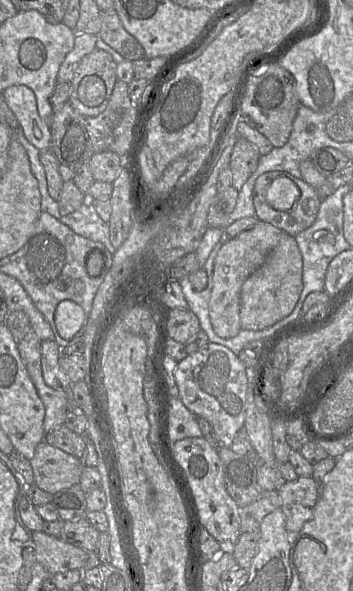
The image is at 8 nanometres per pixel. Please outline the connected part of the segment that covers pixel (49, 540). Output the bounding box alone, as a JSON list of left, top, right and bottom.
[32,531,88,575]

